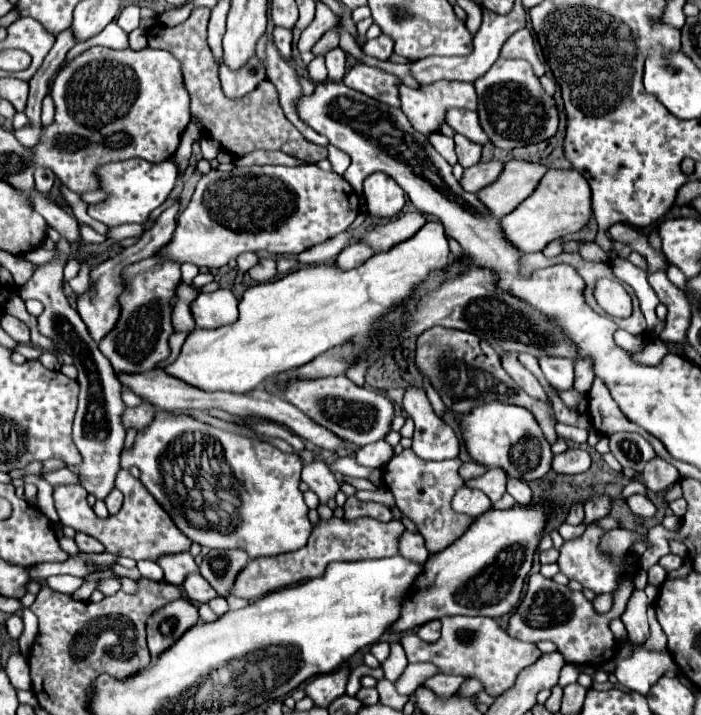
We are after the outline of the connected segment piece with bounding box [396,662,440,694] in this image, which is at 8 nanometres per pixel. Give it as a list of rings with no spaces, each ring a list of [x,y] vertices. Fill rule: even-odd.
[[[422,662],[422,664],[408,664],[408,668],[404,670],[404,674],[400,676],[400,680],[396,682],[398,692],[402,694],[414,694],[414,690],[418,686],[424,684],[426,678],[432,678],[440,674],[440,668],[430,664],[430,662]]]

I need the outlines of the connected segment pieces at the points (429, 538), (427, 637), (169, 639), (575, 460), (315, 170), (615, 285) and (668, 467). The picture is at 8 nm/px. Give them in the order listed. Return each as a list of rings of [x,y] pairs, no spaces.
[[[404,450],[382,468],[386,488],[392,492],[400,512],[408,516],[416,524],[418,532],[424,536],[428,552],[442,552],[454,540],[458,540],[472,524],[468,516],[462,516],[450,508],[450,500],[454,498],[456,490],[464,486],[464,480],[458,474],[460,464],[460,458],[444,462],[424,462],[422,458],[414,456],[412,450]]]
[[[434,620],[434,622],[426,622],[418,628],[418,636],[424,640],[424,642],[436,642],[440,638],[440,620]]]
[[[184,598],[154,612],[154,616],[148,620],[148,648],[152,658],[158,658],[162,652],[166,652],[196,622],[198,610]]]
[[[570,448],[562,454],[556,454],[552,458],[550,468],[558,474],[580,474],[590,468],[590,456],[586,450],[580,448]]]
[[[268,164],[232,168],[232,172],[210,170],[200,178],[190,204],[178,218],[178,226],[170,244],[166,244],[162,252],[166,252],[166,256],[174,256],[174,260],[178,260],[180,264],[192,262],[206,268],[222,268],[242,252],[300,254],[344,232],[356,220],[358,212],[358,196],[354,194],[350,184],[346,184],[346,180],[334,172],[320,170],[316,164],[300,164],[294,168]]]
[[[598,280],[594,296],[598,300],[598,304],[610,314],[610,316],[618,316],[618,318],[626,318],[632,312],[632,300],[628,296],[628,292],[624,290],[624,286],[616,280]]]
[[[654,456],[654,458],[646,464],[646,468],[644,468],[644,472],[642,472],[642,480],[644,480],[644,484],[646,484],[648,490],[652,490],[652,492],[664,492],[664,490],[668,490],[674,482],[680,480],[680,474],[678,474],[678,470],[676,470],[672,464],[668,464],[664,458]]]

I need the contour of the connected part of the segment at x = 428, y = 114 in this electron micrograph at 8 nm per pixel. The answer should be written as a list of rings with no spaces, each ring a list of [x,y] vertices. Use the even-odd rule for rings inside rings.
[[[442,80],[438,84],[430,84],[430,86],[422,86],[420,90],[412,90],[408,86],[400,86],[400,100],[402,100],[402,112],[406,114],[406,118],[410,120],[410,124],[414,126],[414,130],[422,132],[424,136],[438,132],[440,124],[444,122],[444,112],[446,108],[468,108],[468,110],[476,110],[476,90],[472,84],[462,84],[462,82],[454,82],[454,80]]]

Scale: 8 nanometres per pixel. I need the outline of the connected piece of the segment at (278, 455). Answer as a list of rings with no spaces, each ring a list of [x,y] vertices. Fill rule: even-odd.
[[[156,412],[154,420],[138,432],[132,449],[122,451],[120,465],[124,469],[136,466],[140,470],[142,484],[156,502],[164,506],[184,536],[210,550],[244,550],[250,560],[294,552],[308,542],[312,524],[308,520],[308,506],[298,488],[302,472],[298,456],[284,454],[270,442],[202,424],[182,412]]]

